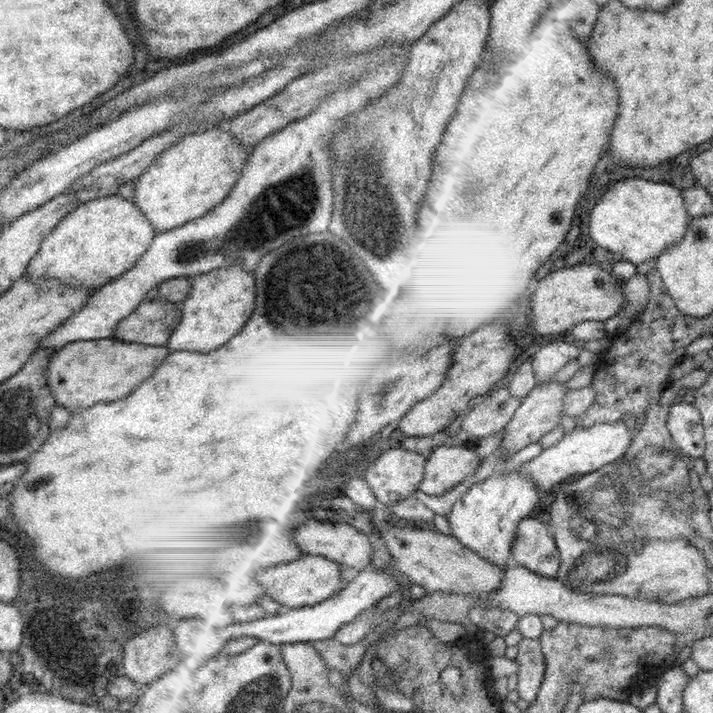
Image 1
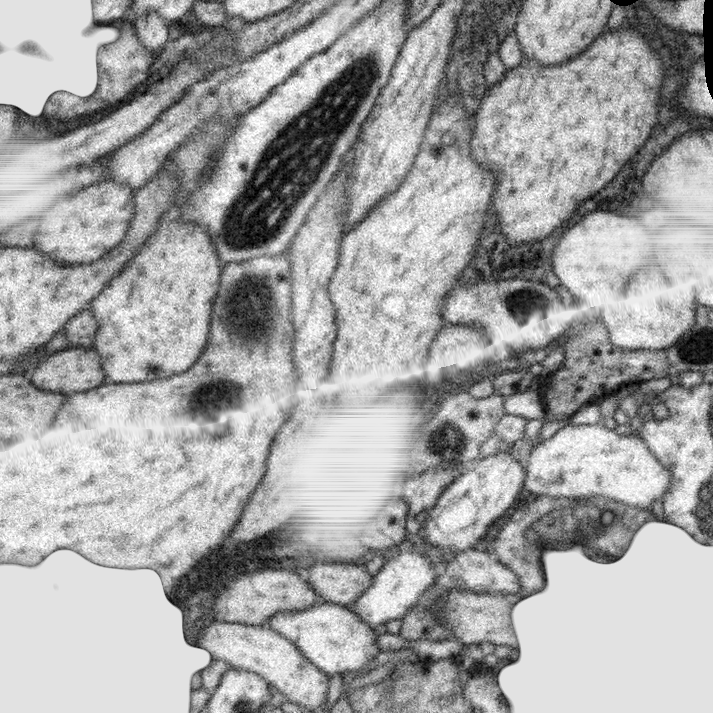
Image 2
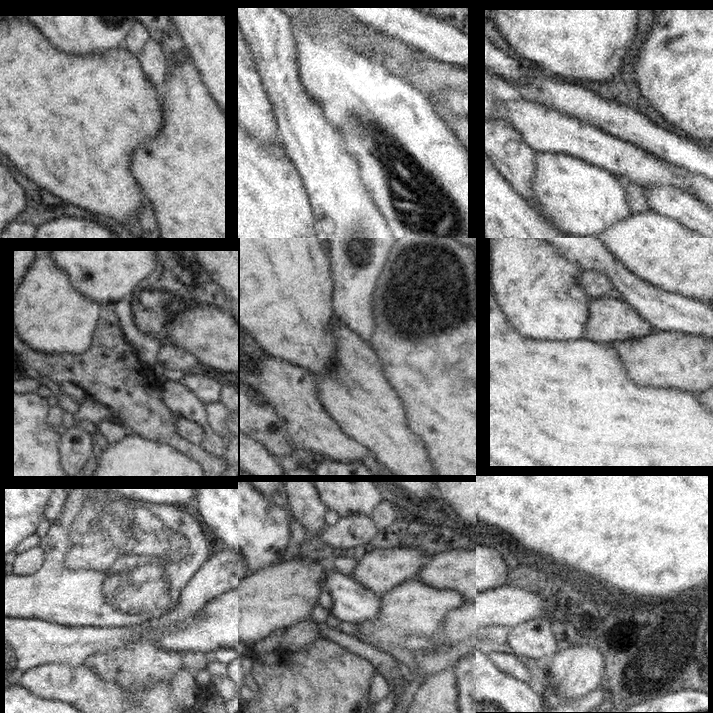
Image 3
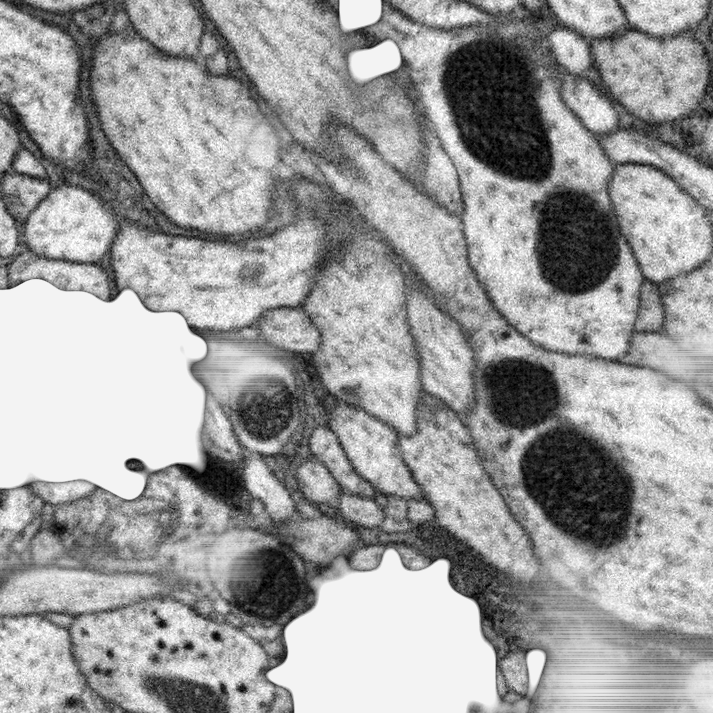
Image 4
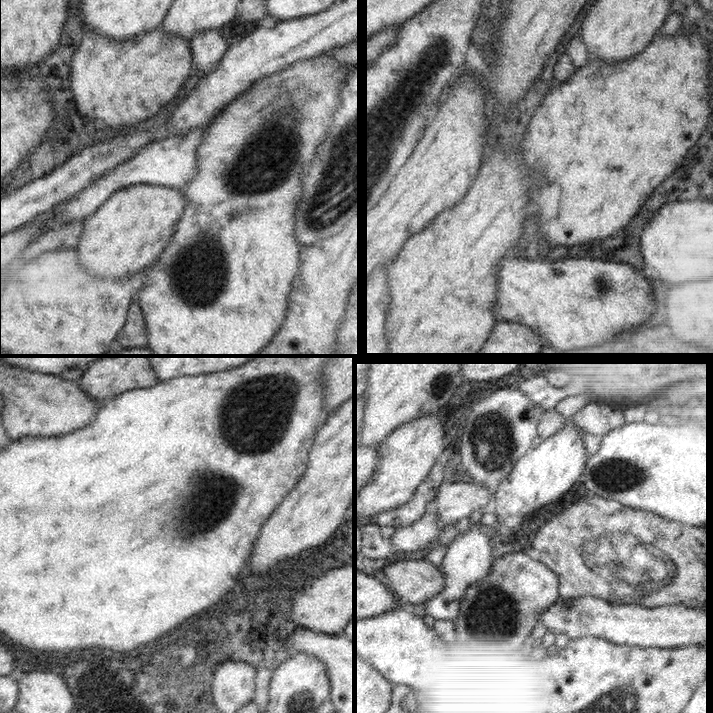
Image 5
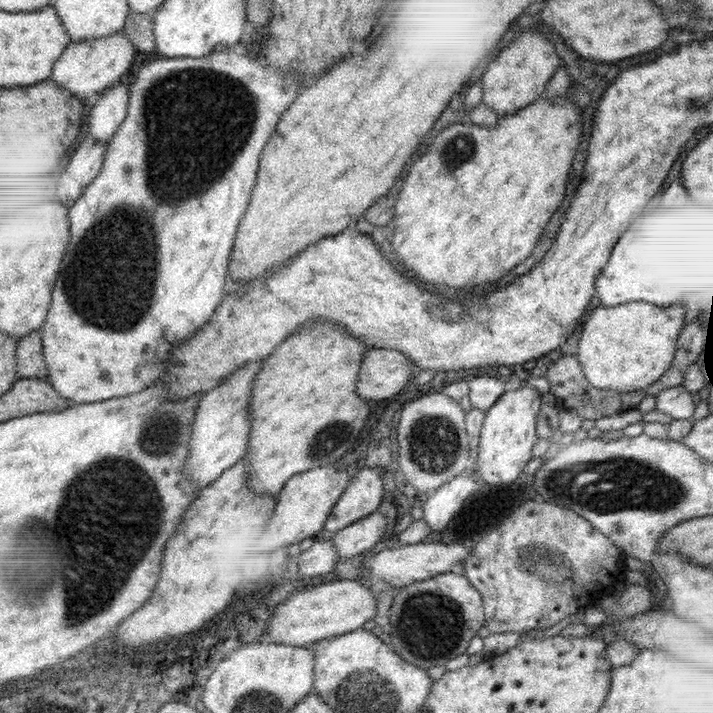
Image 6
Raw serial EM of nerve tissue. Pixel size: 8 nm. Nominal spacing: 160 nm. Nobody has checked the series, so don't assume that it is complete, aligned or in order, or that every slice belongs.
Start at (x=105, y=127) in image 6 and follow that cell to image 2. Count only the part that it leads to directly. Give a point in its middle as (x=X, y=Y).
(x=153, y=27)

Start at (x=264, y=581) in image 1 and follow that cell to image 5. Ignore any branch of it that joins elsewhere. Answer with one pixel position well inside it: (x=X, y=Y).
(x=400, y=646)

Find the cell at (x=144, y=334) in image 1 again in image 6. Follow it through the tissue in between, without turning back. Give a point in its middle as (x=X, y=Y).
(x=30, y=396)

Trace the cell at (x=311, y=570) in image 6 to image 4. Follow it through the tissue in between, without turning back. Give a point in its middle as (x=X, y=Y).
(x=363, y=511)

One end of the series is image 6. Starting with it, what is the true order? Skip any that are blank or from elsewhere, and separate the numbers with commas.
6, 4, 5, 2, 3, 1

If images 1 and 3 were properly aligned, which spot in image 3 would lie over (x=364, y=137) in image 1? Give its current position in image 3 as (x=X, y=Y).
(x=362, y=149)

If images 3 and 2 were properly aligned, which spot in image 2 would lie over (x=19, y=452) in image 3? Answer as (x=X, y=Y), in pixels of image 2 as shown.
(x=693, y=438)

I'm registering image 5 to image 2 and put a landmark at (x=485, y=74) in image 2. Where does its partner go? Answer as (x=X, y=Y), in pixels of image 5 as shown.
(x=555, y=60)

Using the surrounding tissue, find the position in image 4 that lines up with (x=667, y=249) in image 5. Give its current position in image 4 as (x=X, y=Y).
(x=112, y=228)

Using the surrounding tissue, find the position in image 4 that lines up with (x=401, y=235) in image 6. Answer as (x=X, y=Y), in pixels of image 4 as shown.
(x=290, y=194)

